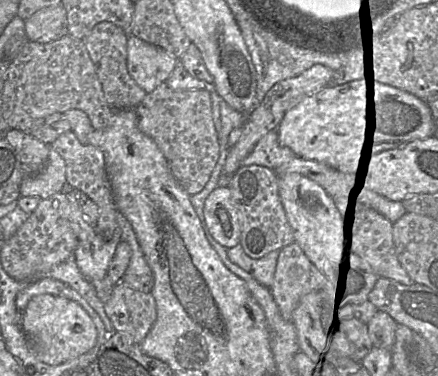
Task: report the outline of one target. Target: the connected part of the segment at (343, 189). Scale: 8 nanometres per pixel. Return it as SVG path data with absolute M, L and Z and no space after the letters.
M300 157L293 158L274 171L278 175L301 174L319 184L329 194L352 193L362 184L352 170L337 170L323 163Z

